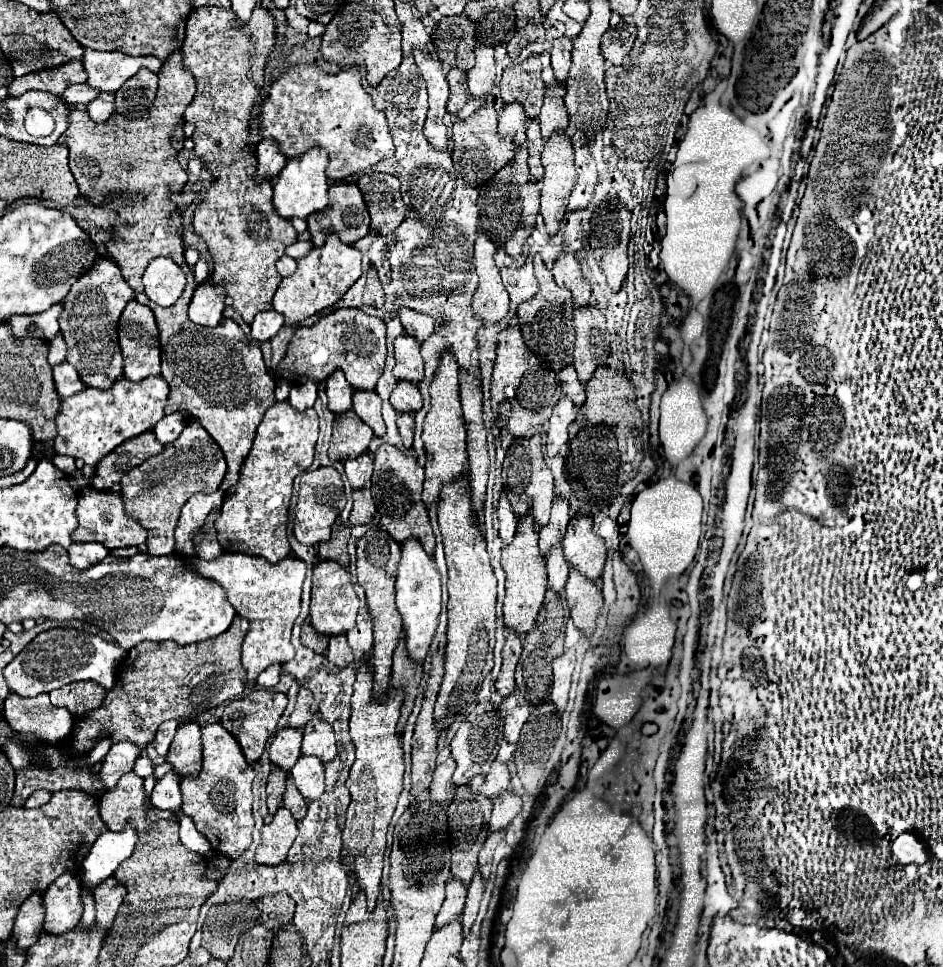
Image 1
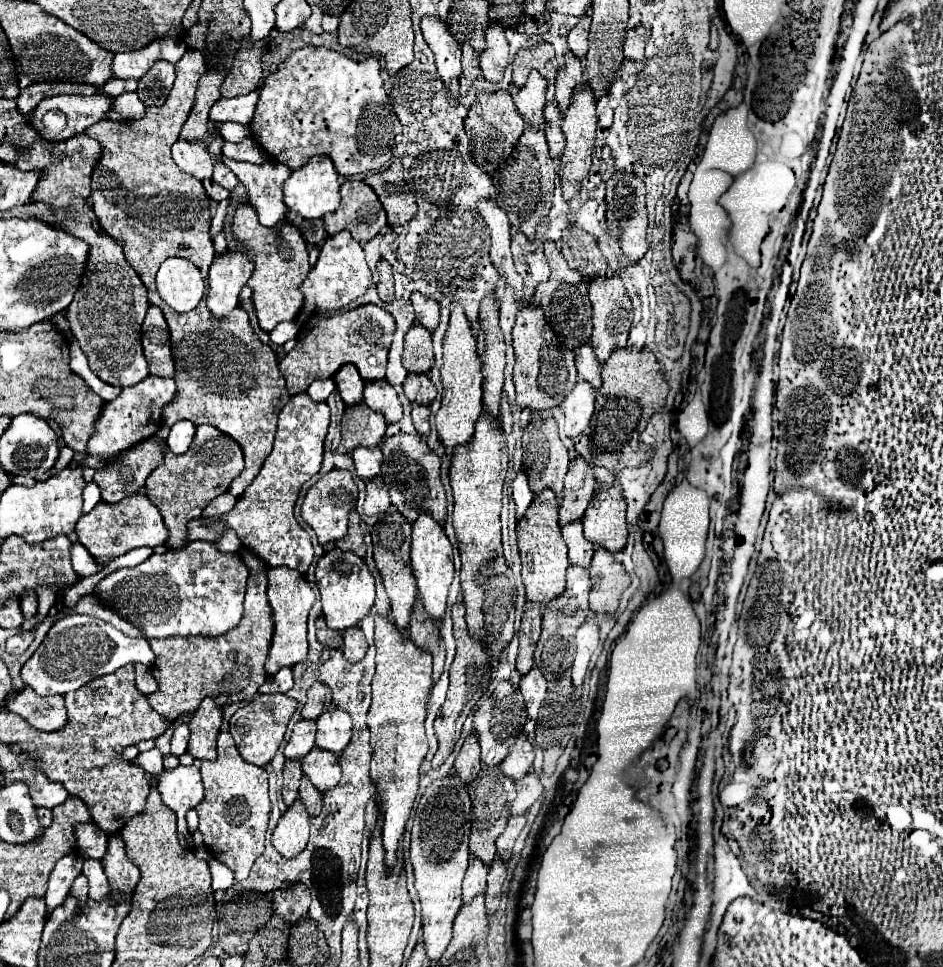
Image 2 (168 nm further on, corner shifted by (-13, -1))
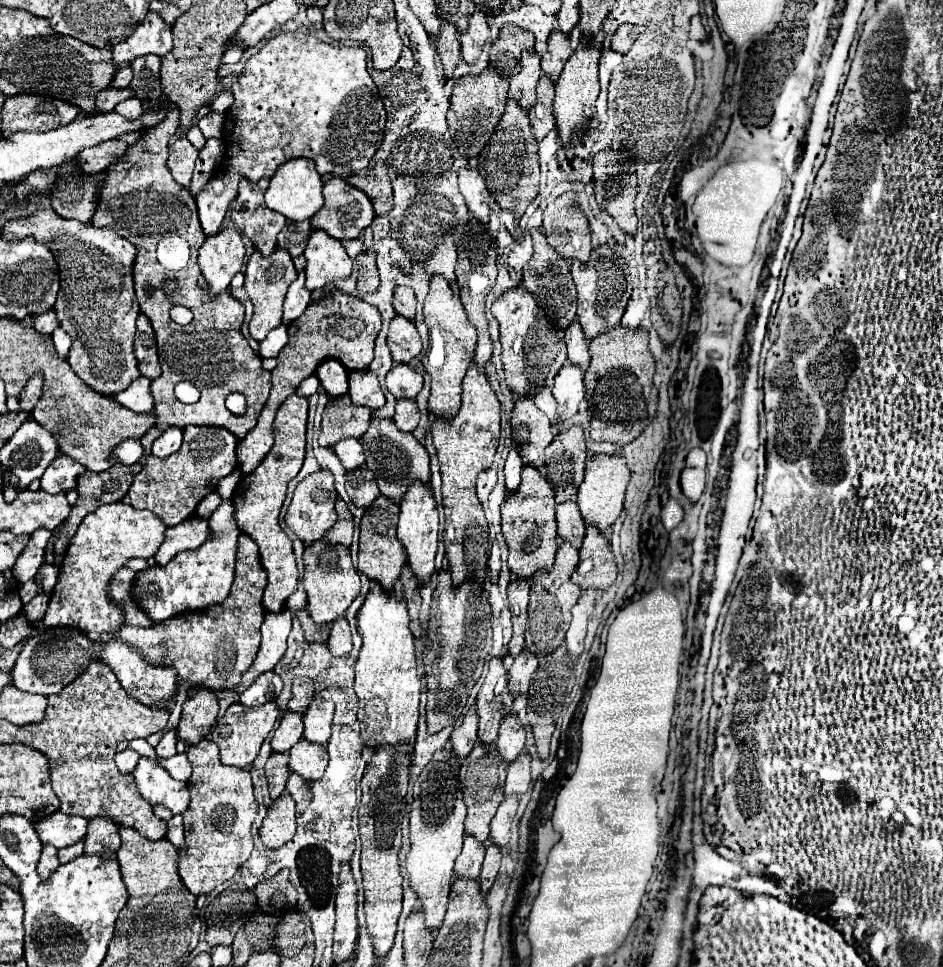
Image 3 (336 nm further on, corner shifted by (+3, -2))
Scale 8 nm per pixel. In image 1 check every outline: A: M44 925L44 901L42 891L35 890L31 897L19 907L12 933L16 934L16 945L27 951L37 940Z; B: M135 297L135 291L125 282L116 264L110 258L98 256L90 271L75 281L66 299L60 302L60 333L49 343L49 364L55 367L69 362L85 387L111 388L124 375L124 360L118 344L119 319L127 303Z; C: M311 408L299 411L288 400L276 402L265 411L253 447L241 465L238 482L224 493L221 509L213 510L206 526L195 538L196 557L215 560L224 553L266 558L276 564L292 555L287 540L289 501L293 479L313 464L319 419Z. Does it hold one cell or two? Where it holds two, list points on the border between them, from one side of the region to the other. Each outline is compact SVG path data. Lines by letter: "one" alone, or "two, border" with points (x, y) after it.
A: one
B: two, border (59, 334), (62, 336), (67, 349), (65, 352), (66, 361)
C: two, border (220, 509), (213, 524), (218, 544), (224, 552)

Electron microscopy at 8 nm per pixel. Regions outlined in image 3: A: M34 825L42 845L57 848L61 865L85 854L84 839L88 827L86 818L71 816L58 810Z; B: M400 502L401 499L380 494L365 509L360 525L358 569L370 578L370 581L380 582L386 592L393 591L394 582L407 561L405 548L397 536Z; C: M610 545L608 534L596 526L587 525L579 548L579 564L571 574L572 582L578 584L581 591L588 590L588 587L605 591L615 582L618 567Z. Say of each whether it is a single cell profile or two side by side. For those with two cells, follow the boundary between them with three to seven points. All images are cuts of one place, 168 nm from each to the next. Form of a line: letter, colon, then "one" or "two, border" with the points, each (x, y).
A: two, border (83, 839), (78, 839), (66, 847), (57, 849)
B: one
C: one

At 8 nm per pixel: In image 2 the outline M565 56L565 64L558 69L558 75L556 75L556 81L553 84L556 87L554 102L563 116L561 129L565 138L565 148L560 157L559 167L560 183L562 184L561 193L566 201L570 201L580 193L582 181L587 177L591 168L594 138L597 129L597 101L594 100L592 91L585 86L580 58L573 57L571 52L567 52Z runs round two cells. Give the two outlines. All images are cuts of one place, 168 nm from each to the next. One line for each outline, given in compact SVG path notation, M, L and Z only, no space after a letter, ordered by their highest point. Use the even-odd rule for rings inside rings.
M567 52L565 56L565 64L558 69L556 81L553 83L554 87L556 87L554 102L557 104L562 116L565 115L566 110L572 104L575 91L585 86L582 61L580 61L580 58L573 57L571 52Z
M582 86L575 91L572 104L566 110L563 119L561 119L562 134L565 138L564 152L560 157L560 183L561 193L566 201L574 199L580 193L582 181L589 174L592 155L594 148L594 138L597 129L597 116L596 116L597 101L594 100L592 91L587 86Z

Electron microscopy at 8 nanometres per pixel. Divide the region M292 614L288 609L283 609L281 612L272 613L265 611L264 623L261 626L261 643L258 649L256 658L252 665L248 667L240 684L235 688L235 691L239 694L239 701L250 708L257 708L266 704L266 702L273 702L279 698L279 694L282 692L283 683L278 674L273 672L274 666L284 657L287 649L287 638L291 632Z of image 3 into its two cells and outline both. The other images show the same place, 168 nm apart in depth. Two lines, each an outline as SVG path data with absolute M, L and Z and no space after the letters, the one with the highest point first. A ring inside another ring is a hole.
M283 609L278 613L265 611L258 653L252 665L242 675L239 686L235 688L239 695L244 689L249 688L261 674L273 671L276 663L284 657L287 649L287 638L292 627L291 619L292 614L288 609Z
M273 671L261 674L256 678L249 688L244 689L240 693L239 701L250 708L257 708L266 704L266 702L273 702L279 698L282 692L283 683L278 674Z

